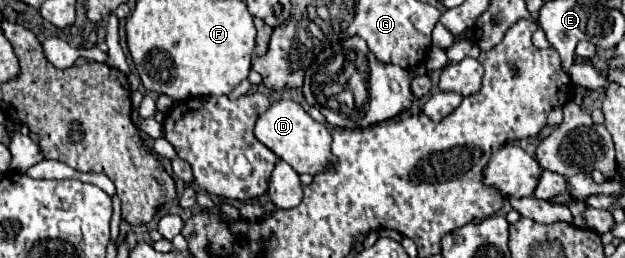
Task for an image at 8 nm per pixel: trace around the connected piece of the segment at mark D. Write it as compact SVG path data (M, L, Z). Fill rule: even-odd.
M277 100L273 102L259 118L253 128L255 138L265 144L271 152L275 152L281 160L291 164L299 174L319 174L327 170L327 166L335 160L331 154L331 134L325 124L315 122L301 104L293 100Z

